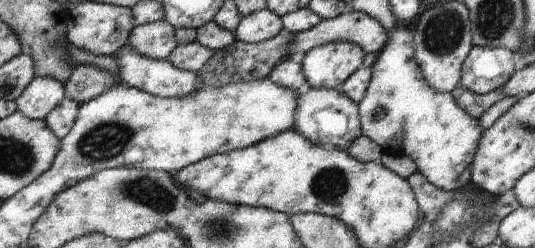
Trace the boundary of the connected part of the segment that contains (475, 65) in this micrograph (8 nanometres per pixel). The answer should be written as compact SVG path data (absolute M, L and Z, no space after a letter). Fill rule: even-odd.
M473 46L463 62L460 85L478 94L502 89L516 71L514 55L505 48Z

